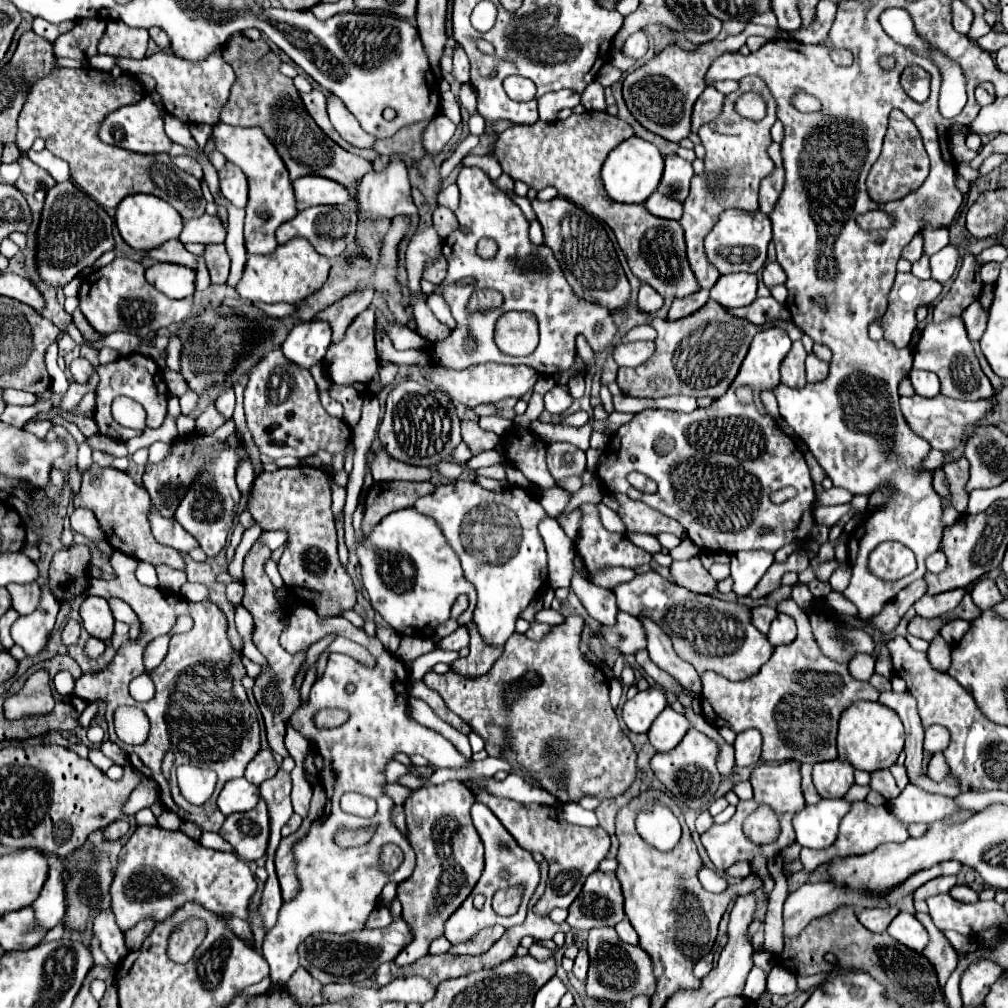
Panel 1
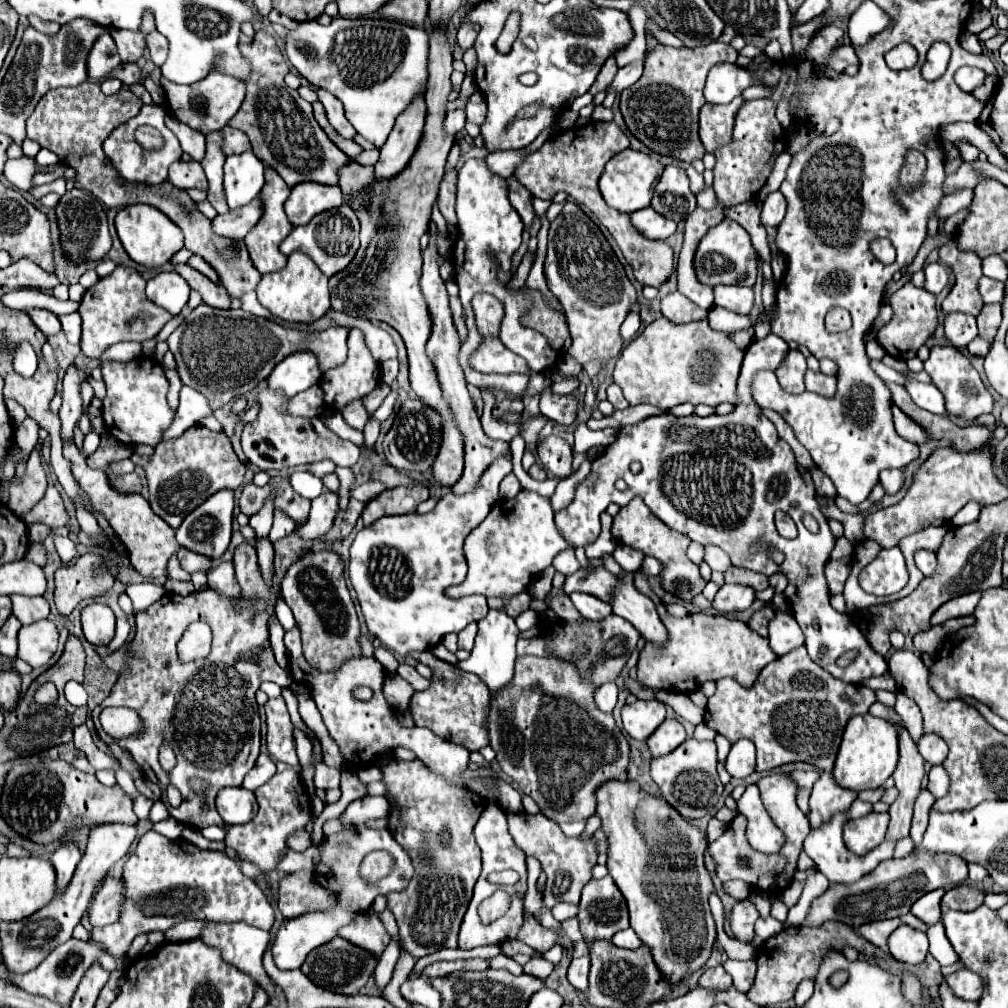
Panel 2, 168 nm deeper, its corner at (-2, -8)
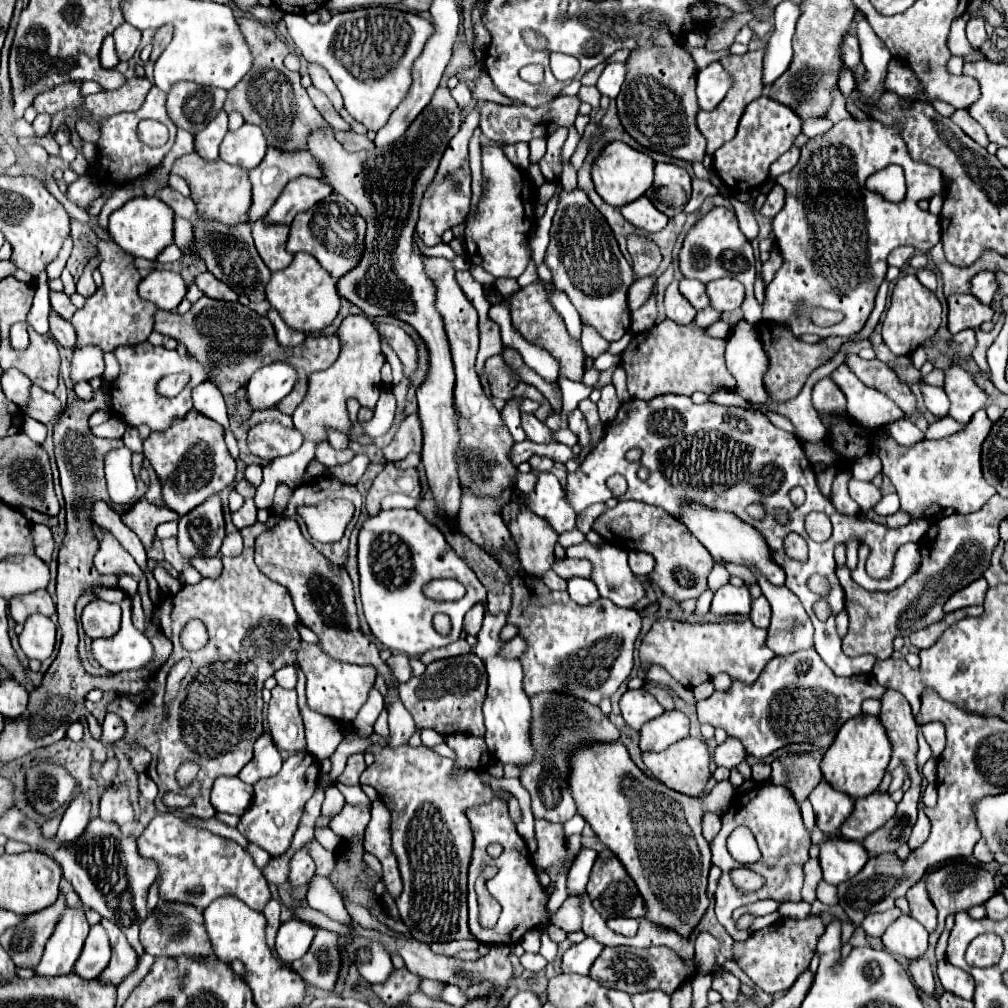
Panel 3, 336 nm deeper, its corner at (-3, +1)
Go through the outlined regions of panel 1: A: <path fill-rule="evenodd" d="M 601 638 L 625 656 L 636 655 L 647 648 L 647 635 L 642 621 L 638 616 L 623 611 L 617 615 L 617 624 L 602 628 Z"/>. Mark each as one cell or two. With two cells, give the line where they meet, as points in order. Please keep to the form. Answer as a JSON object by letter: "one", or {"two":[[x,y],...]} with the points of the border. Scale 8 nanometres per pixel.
{"A":"one"}

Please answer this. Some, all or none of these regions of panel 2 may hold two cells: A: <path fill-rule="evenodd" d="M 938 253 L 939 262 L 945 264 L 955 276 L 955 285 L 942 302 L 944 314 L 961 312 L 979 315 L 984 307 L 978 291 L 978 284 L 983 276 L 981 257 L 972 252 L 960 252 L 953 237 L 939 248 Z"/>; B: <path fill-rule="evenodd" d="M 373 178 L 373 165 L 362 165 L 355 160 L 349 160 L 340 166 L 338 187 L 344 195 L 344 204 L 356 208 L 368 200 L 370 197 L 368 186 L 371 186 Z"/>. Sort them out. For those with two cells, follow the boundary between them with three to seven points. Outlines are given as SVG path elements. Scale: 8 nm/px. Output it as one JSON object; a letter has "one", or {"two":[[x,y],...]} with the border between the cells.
{"A":"one","B":"one"}

